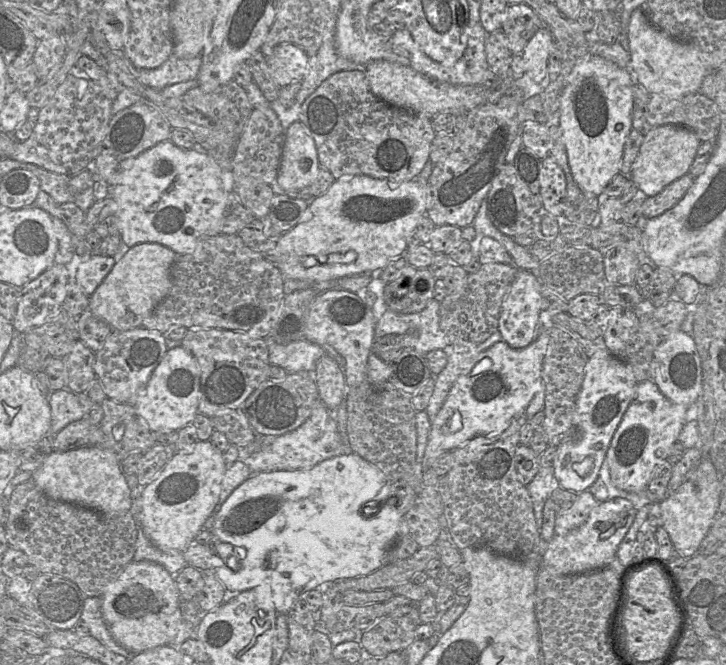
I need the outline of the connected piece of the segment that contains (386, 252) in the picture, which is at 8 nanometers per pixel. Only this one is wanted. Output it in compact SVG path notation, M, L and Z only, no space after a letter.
M367 175L335 180L325 194L310 200L304 220L281 234L276 243L277 267L284 278L312 282L336 281L342 277L360 274L371 274L373 277L389 262L404 255L408 247L408 237L426 215L428 203L428 181L410 180L392 184Z

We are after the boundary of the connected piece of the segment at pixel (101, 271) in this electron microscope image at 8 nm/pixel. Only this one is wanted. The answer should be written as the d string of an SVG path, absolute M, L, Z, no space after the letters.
M91 255L80 263L76 283L84 294L91 296L115 265L111 256Z

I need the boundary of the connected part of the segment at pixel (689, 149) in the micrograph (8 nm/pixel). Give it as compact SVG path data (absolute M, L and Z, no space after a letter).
M661 125L648 129L632 164L629 178L641 195L655 196L667 185L688 174L700 143L695 133L683 126Z

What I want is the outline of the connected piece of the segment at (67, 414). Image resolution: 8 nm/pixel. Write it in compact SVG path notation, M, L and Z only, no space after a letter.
M67 388L50 392L48 399L51 408L51 427L48 435L56 435L68 424L86 416L77 394Z

